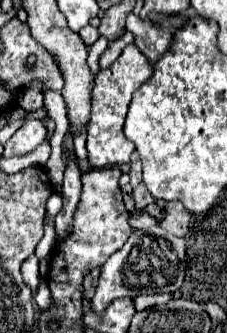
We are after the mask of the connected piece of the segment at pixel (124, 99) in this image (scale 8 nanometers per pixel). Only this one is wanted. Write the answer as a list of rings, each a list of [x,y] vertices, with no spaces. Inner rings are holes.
[[[130,44],[126,46],[126,50],[122,50],[122,54],[118,56],[118,60],[114,64],[110,64],[106,70],[100,70],[96,74],[96,80],[94,80],[94,90],[92,90],[92,116],[90,116],[90,122],[88,122],[88,140],[86,140],[86,150],[90,152],[88,154],[88,160],[94,168],[110,168],[114,164],[122,166],[122,164],[128,164],[130,162],[130,156],[134,152],[134,144],[124,138],[124,118],[126,118],[126,112],[128,112],[128,104],[130,104],[130,98],[132,94],[138,90],[138,86],[142,86],[150,76],[154,74],[148,58],[138,50],[138,46]]]

